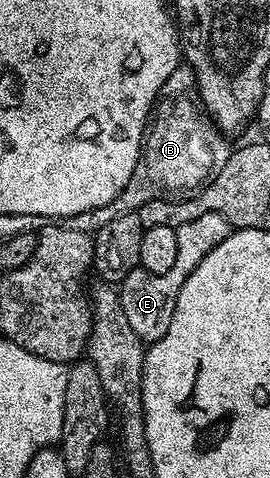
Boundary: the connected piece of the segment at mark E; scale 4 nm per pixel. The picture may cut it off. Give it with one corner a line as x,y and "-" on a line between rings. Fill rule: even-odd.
205,212
197,216
197,220
189,220
189,224
181,224
176,229
177,236
177,260
167,272
161,275
154,274
142,268
137,268
125,276
125,280
118,287
121,308
125,308
125,316
133,327
133,332
144,344
150,344
161,340
165,332
169,332
169,320
173,320
173,312
177,304
177,296
181,292
181,284
201,264
201,260
221,240
225,240
233,232
232,224
225,220
223,214
217,212

